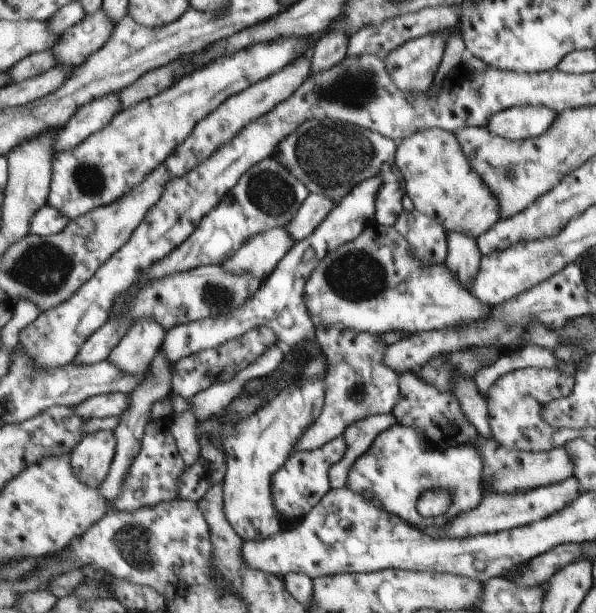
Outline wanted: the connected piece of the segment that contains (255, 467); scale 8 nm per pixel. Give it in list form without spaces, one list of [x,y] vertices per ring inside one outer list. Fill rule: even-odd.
[[[300,380],[278,390],[253,414],[225,424],[221,424],[214,416],[197,423],[198,437],[220,437],[219,449],[223,452],[225,465],[221,484],[223,514],[241,540],[259,540],[287,528],[272,505],[271,475],[296,449],[299,435],[316,419],[322,409],[323,399],[322,380]]]

